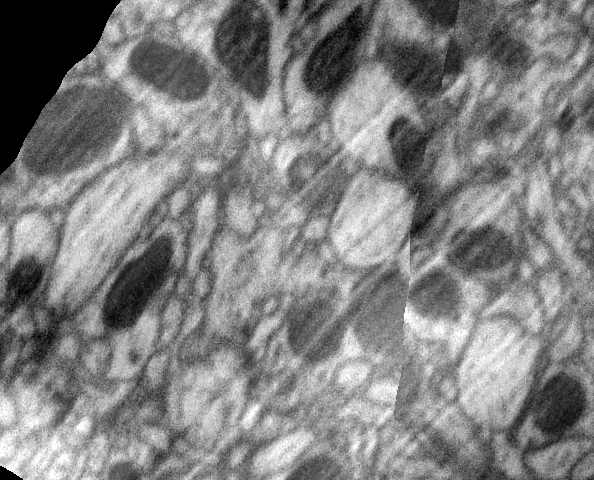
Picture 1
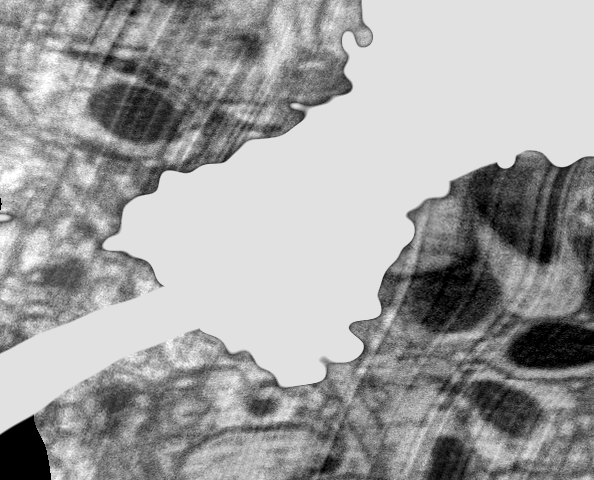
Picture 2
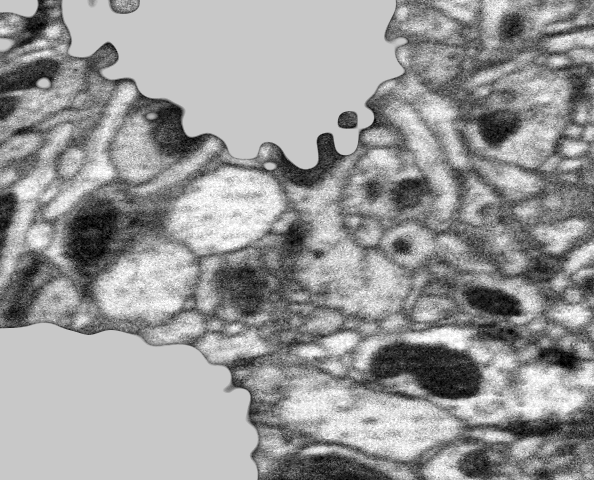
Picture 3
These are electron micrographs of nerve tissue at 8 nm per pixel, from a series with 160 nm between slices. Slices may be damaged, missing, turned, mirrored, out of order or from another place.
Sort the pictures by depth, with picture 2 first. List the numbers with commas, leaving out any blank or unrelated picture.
2, 1, 3

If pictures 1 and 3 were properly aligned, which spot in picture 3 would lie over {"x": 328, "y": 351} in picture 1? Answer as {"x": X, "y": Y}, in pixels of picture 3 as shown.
{"x": 381, "y": 171}

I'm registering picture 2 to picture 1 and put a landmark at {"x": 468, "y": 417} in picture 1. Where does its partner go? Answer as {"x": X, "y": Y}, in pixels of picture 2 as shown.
{"x": 329, "y": 38}

